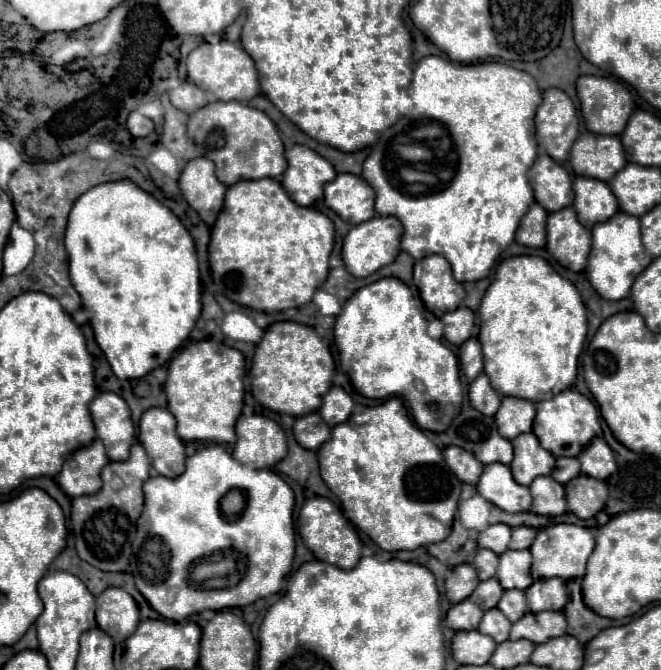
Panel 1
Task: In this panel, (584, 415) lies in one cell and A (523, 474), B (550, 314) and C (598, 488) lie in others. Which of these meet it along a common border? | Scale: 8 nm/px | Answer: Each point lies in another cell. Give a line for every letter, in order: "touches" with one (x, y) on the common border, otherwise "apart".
A: touches (542, 445)
B: touches (555, 395)
C: apart

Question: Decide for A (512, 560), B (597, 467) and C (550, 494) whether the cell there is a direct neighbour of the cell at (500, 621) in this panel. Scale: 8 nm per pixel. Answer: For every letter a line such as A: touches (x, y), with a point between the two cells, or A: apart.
A: apart
B: apart
C: apart

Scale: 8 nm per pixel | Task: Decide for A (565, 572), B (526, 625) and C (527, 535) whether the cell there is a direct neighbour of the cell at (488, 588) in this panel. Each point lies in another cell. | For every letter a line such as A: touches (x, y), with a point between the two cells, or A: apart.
A: apart
B: apart
C: apart

